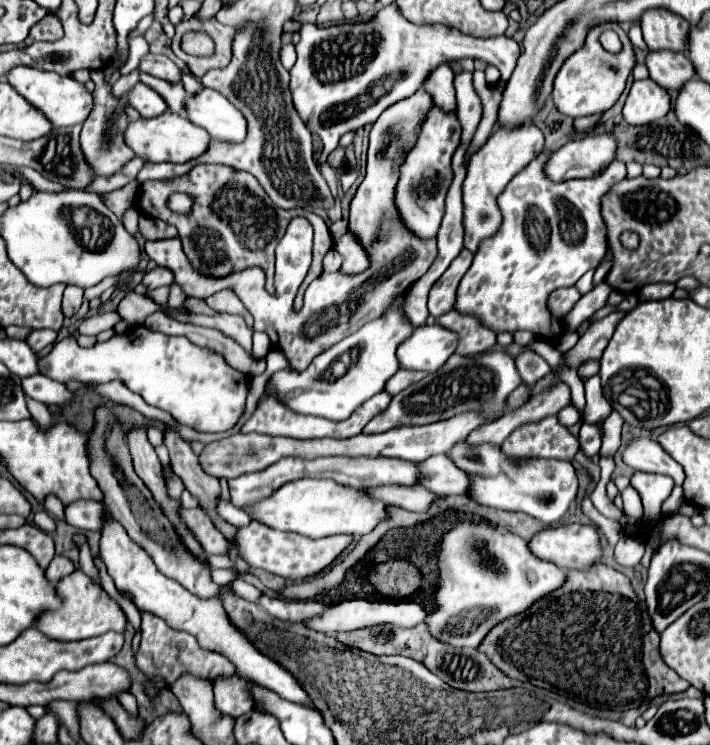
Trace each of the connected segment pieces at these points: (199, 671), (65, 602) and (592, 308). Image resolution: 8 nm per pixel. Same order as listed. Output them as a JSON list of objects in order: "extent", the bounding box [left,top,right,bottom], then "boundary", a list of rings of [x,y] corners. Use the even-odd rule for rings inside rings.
[{"extent":[135,610,235,686],"boundary":[[[139,610],[139,612],[141,612],[143,638],[141,638],[141,648],[135,656],[135,662],[145,676],[155,676],[155,674],[163,676],[165,682],[171,686],[179,678],[179,674],[185,670],[191,674],[197,674],[201,678],[209,678],[209,680],[215,680],[217,676],[235,674],[229,660],[225,660],[223,656],[219,656],[215,652],[199,648],[197,640],[191,634],[169,628],[165,624],[165,620],[161,620],[159,616],[153,616],[151,612],[143,612],[143,610]]]},{"extent":[35,570,125,642],"boundary":[[[75,570],[73,574],[65,576],[57,582],[57,594],[61,598],[61,606],[55,612],[45,612],[41,620],[37,620],[35,628],[41,630],[45,636],[61,642],[71,640],[85,640],[93,636],[101,636],[105,632],[125,632],[125,612],[121,606],[103,590],[101,582],[93,582],[85,572]]]},{"extent":[563,282,611,332],"boundary":[[[601,282],[591,292],[587,292],[585,296],[581,296],[581,300],[575,304],[575,308],[563,320],[565,332],[575,332],[593,312],[597,312],[599,308],[603,308],[609,292],[611,292],[611,288],[605,282]]]}]

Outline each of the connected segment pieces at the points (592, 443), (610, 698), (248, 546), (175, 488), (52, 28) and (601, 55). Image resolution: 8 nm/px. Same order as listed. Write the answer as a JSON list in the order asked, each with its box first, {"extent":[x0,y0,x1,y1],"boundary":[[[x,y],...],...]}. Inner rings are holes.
[{"extent":[579,424,601,456],"boundary":[[[583,424],[579,430],[579,444],[587,456],[595,456],[601,448],[601,428],[597,424]]]},{"extent":[479,564,691,712],"boundary":[[[597,564],[597,568],[589,572],[567,574],[569,584],[565,584],[561,592],[553,592],[549,600],[541,600],[541,604],[535,604],[529,612],[513,616],[513,620],[505,620],[505,624],[497,624],[485,642],[481,642],[479,650],[485,652],[497,668],[511,678],[527,680],[533,686],[557,692],[589,708],[617,712],[639,708],[663,694],[685,692],[691,686],[663,662],[659,654],[659,632],[653,628],[647,606],[639,600],[627,576],[605,564]]]},{"extent":[237,522,353,582],"boundary":[[[251,522],[249,526],[243,526],[237,532],[237,548],[249,566],[267,570],[289,582],[301,582],[305,578],[319,574],[321,570],[331,566],[349,548],[351,542],[353,542],[353,536],[349,534],[337,534],[329,538],[311,540],[295,532],[281,532],[281,530],[269,528],[261,522]]]},{"extent":[163,472,183,498],"boundary":[[[163,472],[163,474],[165,474],[165,480],[167,480],[167,492],[169,492],[169,496],[171,496],[171,498],[179,498],[181,492],[183,492],[181,480],[177,480],[175,474],[173,474],[173,476],[169,476],[167,472]]]},{"extent":[27,18,65,44],"boundary":[[[45,18],[45,22],[39,22],[33,26],[33,30],[27,38],[27,44],[37,42],[37,40],[59,40],[59,38],[63,38],[63,34],[65,32],[63,32],[59,18]]]},{"extent":[553,22,635,118],"boundary":[[[607,22],[607,24],[599,24],[595,28],[591,28],[591,38],[583,44],[583,48],[579,48],[575,54],[571,54],[565,64],[561,66],[555,84],[553,84],[553,102],[557,106],[557,110],[565,116],[571,118],[579,118],[579,116],[591,116],[597,112],[605,112],[609,110],[617,98],[621,96],[627,76],[635,66],[635,54],[633,54],[633,44],[629,42],[627,34],[619,28],[619,24],[615,22]],[[603,30],[613,30],[619,34],[619,40],[623,44],[621,52],[611,54],[607,52],[601,42],[599,36]]]}]

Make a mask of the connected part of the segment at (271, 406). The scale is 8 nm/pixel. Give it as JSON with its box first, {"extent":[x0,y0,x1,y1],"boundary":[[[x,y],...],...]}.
{"extent":[241,392,391,440],"boundary":[[[379,392],[373,398],[369,398],[367,402],[363,402],[347,420],[341,420],[341,422],[321,420],[315,416],[293,416],[293,412],[285,412],[285,408],[281,408],[281,404],[277,404],[277,400],[265,400],[265,404],[257,406],[257,410],[247,420],[247,424],[241,428],[241,432],[259,432],[259,434],[289,436],[289,438],[301,438],[301,440],[305,440],[305,438],[349,438],[349,436],[357,436],[373,416],[383,412],[389,406],[389,400],[391,400],[391,396],[387,392]]]}

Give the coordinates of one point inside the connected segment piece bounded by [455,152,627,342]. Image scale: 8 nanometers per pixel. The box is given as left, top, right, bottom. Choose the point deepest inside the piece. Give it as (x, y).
(552, 233)

